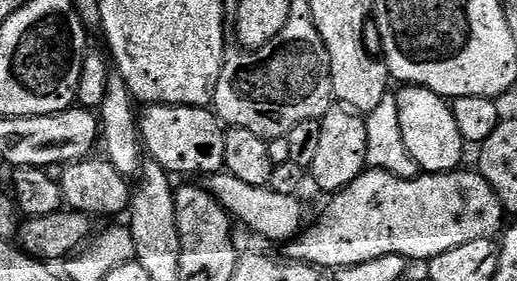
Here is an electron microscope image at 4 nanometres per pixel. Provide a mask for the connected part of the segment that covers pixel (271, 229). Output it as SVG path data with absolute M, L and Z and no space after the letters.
M226 172L212 174L206 179L205 189L227 209L236 223L248 226L255 234L268 238L271 242L286 244L304 229L303 206L296 195L281 195L266 186L245 184L237 176Z

